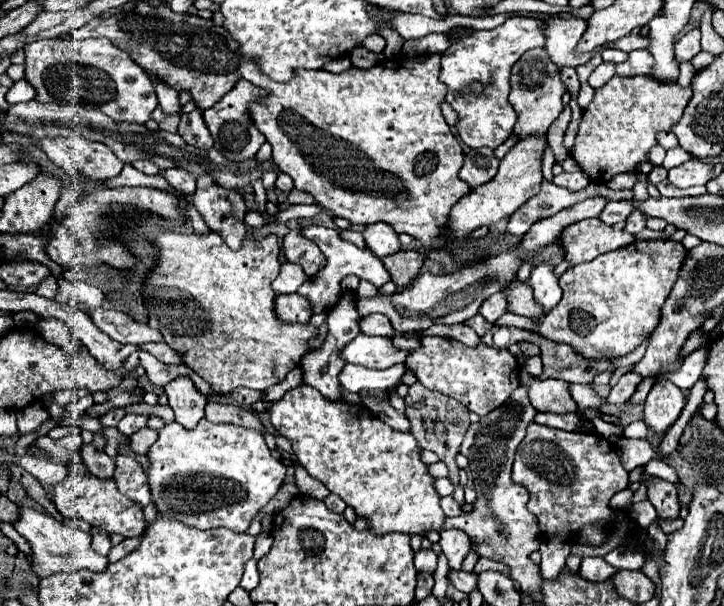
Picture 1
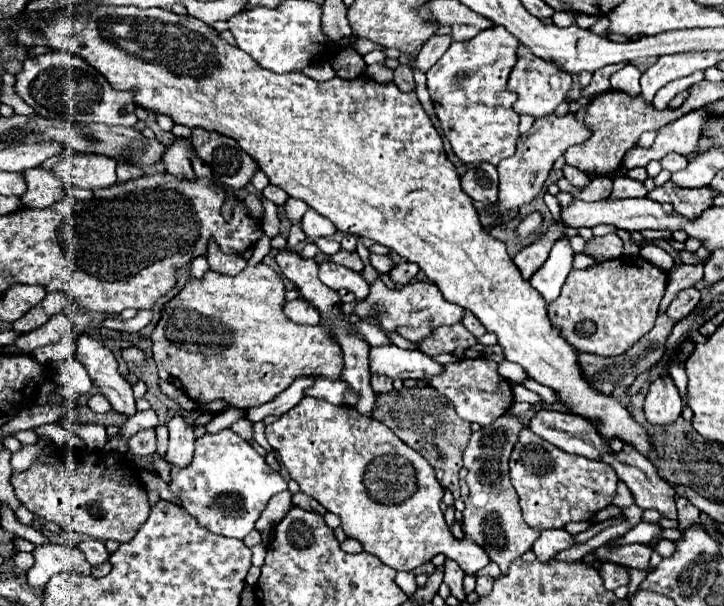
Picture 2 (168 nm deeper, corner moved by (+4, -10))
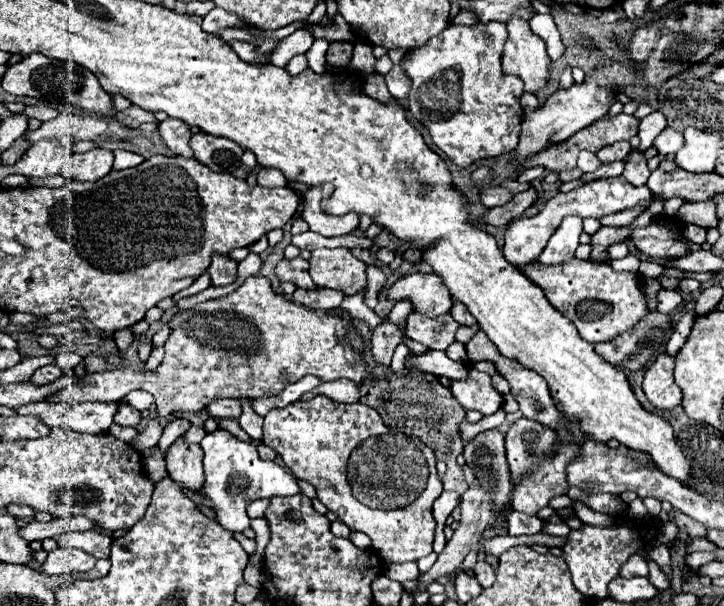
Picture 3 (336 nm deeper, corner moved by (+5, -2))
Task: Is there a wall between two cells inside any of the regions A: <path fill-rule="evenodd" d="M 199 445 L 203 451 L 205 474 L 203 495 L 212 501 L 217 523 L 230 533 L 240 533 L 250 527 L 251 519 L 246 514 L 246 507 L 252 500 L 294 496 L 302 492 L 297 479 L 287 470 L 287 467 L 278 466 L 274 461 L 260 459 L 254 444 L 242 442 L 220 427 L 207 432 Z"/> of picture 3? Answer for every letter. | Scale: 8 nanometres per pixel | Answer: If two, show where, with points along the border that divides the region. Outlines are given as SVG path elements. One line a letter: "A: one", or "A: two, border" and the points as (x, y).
A: one

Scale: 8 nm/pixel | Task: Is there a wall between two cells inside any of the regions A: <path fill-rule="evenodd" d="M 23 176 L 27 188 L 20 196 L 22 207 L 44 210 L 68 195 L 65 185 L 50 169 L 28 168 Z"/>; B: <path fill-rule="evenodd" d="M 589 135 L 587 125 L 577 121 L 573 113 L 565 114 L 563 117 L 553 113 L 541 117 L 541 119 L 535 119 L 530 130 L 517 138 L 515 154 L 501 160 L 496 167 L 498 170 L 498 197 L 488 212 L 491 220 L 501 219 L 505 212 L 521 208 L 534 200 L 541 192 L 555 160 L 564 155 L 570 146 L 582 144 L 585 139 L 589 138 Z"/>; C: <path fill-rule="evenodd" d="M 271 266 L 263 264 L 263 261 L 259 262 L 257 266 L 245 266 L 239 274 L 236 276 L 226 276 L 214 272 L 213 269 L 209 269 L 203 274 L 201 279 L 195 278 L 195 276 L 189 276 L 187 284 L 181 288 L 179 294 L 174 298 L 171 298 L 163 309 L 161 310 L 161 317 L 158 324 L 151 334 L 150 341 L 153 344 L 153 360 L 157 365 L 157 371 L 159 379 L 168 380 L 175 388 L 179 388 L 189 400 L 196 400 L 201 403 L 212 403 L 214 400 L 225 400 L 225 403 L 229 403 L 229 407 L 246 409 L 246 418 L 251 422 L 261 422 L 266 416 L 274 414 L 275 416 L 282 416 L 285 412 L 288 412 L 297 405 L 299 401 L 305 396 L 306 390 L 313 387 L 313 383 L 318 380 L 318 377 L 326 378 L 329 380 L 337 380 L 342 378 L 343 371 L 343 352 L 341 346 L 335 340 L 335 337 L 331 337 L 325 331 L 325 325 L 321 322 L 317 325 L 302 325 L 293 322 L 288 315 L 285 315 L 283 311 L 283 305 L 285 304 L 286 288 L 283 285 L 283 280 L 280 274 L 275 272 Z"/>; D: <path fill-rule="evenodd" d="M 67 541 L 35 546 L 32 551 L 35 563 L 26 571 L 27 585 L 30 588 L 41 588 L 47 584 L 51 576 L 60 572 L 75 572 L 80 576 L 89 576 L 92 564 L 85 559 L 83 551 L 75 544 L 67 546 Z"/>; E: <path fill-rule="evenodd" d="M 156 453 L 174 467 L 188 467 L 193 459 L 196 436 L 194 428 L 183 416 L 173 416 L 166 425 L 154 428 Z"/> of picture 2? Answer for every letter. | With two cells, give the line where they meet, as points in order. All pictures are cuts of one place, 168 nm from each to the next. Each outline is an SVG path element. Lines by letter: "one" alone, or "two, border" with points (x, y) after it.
A: one
B: one
C: two, border (317, 377), (312, 374), (301, 374), (282, 392), (275, 395), (269, 401), (246, 409)
D: one
E: two, border (166, 425), (167, 447), (164, 456)

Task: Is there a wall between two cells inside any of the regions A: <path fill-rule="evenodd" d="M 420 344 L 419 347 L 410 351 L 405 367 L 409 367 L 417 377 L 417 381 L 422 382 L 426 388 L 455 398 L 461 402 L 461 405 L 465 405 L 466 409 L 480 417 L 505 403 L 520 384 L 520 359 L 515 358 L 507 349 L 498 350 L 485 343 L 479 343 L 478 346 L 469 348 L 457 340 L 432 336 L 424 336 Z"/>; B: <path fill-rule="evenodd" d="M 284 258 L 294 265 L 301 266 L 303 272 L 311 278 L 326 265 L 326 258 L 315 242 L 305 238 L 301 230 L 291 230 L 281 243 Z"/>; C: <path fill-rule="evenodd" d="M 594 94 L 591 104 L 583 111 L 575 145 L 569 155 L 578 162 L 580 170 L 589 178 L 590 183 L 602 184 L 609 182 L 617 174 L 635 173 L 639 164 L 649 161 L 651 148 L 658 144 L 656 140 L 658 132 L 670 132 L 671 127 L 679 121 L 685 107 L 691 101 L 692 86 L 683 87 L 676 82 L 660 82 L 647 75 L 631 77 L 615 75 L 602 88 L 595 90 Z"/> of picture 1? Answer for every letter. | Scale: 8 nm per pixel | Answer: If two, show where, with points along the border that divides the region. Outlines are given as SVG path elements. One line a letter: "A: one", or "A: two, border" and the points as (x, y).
A: one
B: one
C: one

